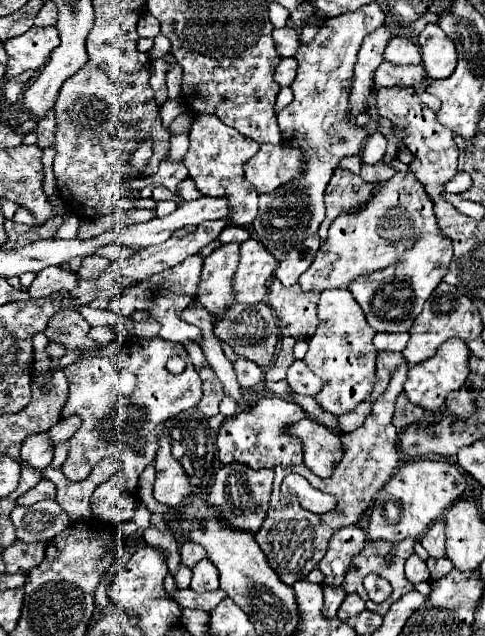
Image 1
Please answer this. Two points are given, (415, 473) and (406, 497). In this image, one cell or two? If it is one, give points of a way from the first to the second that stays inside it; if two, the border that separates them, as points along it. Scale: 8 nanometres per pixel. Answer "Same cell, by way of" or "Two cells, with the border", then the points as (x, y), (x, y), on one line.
Same cell, by way of (412, 485)

